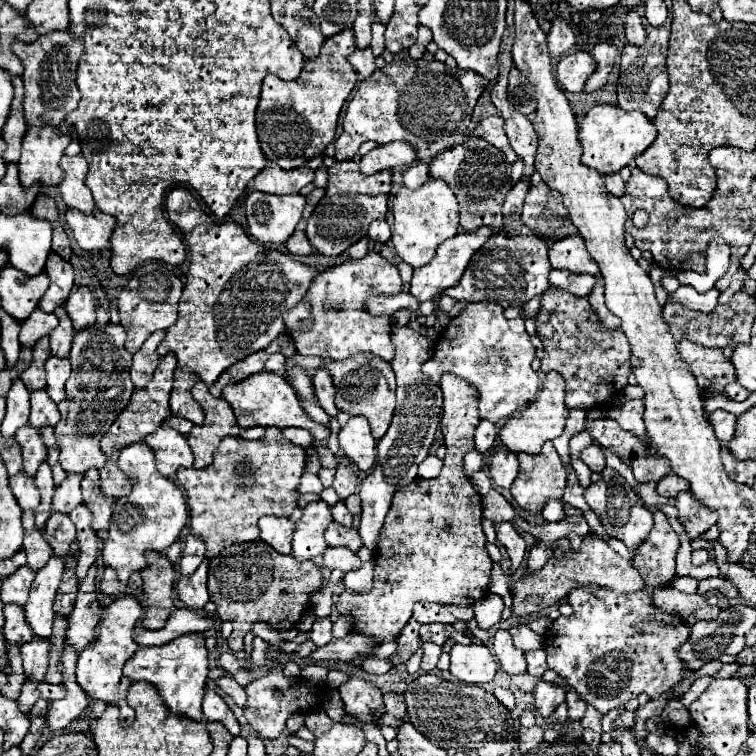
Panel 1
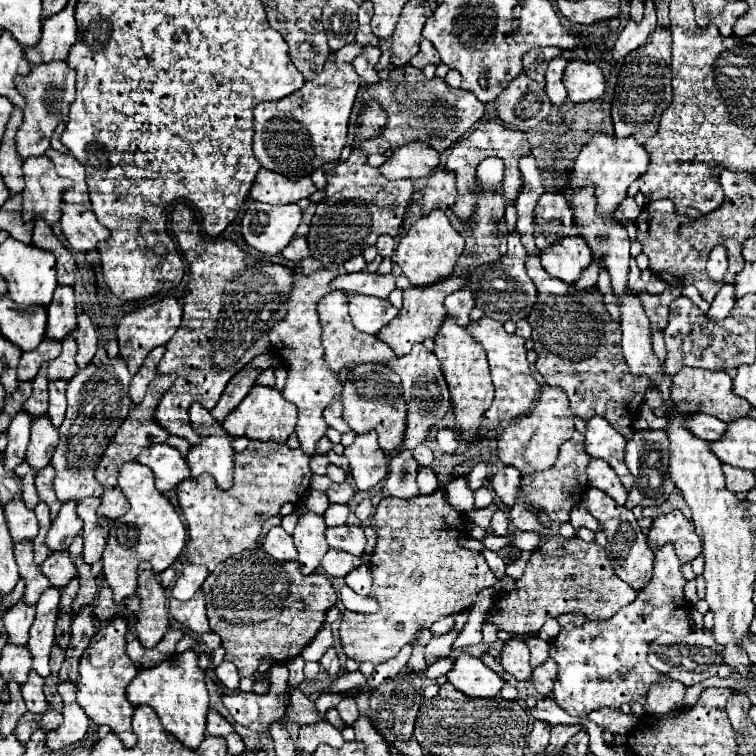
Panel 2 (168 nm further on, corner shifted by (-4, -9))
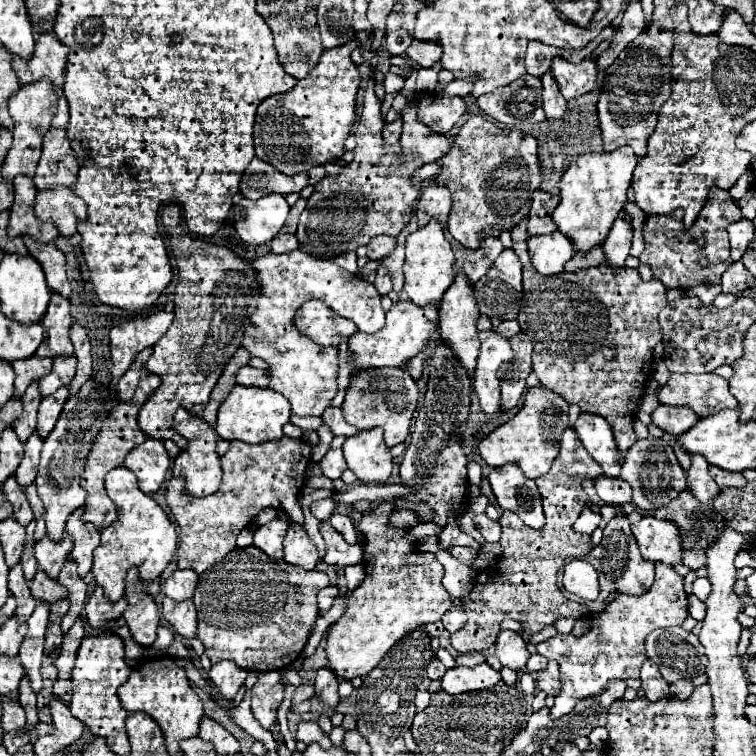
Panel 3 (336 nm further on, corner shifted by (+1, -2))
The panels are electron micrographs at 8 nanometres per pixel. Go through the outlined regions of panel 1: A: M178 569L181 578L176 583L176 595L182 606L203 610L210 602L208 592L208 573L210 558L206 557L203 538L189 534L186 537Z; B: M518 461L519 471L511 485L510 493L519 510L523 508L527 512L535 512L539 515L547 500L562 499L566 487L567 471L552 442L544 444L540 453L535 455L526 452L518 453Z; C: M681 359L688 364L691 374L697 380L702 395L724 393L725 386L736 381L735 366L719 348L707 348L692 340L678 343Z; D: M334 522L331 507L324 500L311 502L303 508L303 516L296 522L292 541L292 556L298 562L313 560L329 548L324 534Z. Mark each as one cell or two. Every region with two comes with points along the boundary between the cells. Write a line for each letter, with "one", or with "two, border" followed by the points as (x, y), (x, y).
A: two, border (206, 557), (189, 575), (181, 575)
B: one
C: one
D: one

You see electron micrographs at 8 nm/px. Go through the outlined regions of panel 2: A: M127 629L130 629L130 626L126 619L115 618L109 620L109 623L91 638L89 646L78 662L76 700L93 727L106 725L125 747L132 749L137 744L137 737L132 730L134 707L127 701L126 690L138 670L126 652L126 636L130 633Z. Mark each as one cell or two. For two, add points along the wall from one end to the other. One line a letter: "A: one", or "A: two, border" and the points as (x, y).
A: one

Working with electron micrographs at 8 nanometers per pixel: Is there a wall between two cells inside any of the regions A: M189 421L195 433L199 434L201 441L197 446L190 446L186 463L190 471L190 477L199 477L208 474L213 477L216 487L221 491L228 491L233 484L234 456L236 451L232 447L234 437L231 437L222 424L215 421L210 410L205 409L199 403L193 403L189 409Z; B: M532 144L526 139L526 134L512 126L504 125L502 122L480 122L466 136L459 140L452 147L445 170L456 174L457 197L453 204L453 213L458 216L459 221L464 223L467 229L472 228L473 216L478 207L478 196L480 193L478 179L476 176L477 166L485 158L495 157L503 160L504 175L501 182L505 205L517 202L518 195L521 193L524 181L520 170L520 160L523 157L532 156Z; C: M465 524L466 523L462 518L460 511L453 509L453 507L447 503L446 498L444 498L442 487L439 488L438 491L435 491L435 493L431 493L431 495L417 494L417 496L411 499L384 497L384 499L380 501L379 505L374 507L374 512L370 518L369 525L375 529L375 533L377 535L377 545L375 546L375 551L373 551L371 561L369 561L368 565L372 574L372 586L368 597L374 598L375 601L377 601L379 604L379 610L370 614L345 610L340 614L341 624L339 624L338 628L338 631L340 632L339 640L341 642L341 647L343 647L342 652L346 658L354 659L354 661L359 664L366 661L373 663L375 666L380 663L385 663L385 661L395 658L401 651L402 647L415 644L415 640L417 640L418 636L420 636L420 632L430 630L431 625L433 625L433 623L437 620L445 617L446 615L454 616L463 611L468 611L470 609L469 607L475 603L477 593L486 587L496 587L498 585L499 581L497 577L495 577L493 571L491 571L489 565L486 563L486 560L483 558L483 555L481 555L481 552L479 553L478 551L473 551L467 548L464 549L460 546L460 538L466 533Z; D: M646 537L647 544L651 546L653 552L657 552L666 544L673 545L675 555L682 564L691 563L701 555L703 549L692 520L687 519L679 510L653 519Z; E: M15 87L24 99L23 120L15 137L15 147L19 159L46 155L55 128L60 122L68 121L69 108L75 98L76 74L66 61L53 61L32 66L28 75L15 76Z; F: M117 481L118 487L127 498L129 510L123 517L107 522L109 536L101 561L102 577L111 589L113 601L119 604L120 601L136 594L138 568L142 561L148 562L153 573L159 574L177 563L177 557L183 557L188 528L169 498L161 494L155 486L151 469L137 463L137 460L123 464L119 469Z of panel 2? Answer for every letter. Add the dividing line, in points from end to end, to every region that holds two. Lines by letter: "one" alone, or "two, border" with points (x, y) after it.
A: one
B: one
C: one
D: one
E: one
F: one

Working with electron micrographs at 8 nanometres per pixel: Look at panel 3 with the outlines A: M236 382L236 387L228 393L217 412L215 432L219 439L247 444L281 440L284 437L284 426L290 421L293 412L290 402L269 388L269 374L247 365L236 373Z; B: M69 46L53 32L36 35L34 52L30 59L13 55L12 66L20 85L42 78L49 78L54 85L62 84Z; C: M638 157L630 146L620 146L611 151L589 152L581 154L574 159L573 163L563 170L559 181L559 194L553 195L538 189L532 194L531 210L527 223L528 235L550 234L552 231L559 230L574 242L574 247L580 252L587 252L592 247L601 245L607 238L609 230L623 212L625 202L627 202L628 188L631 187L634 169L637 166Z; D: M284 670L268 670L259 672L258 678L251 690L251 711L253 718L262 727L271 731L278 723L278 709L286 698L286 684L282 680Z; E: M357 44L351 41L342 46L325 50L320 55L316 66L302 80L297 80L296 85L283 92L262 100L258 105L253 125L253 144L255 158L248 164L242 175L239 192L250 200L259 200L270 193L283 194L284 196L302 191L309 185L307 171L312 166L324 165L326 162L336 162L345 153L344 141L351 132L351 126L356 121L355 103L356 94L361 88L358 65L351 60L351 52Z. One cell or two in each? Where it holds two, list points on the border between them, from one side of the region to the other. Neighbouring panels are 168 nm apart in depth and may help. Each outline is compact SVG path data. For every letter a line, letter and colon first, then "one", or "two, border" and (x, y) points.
A: two, border (237, 385), (255, 385), (268, 388)
B: one
C: two, border (558, 194), (559, 202), (551, 214), (553, 223), (557, 228)
D: one
E: two, border (255, 157), (262, 159), (283, 173), (306, 172)

